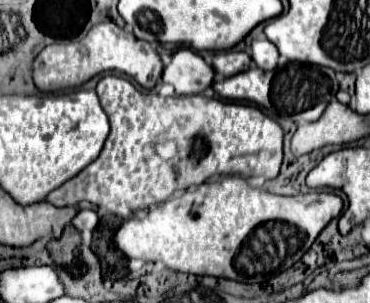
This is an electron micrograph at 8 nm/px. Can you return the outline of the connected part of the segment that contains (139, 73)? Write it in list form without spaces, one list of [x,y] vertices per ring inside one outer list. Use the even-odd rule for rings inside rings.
[[[105,20],[95,24],[89,30],[89,34],[79,42],[45,46],[35,58],[33,80],[41,92],[57,92],[81,86],[101,72],[123,72],[133,80],[137,80],[143,88],[151,90],[161,78],[163,69],[164,65],[159,58],[157,46],[155,49],[149,42],[135,38],[133,32],[125,32],[115,22]]]

